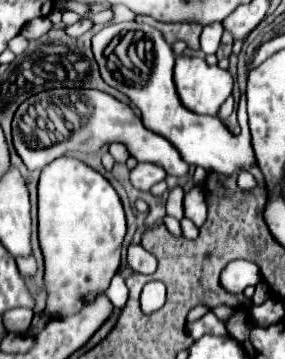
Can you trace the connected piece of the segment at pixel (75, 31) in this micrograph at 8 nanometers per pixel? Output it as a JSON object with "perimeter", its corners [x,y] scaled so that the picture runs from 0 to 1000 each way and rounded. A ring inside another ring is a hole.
{"perimeter":[[[291,50],[277,67],[256,67],[256,72],[235,72],[228,78],[228,89],[242,95],[242,100],[256,100],[256,106],[270,106],[270,100],[284,100],[284,95],[298,95],[312,78],[326,72],[326,61],[319,56],[305,56],[305,50]]]}

